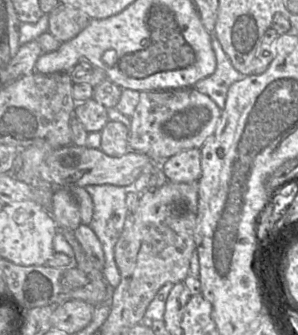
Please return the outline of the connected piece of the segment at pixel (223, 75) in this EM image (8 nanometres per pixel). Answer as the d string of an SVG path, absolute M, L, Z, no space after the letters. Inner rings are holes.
M209 32L211 44L216 55L216 69L213 74L197 81L192 87L208 95L219 107L224 109L227 92L231 84L242 79L242 75L232 65L229 57L224 52L215 32Z

